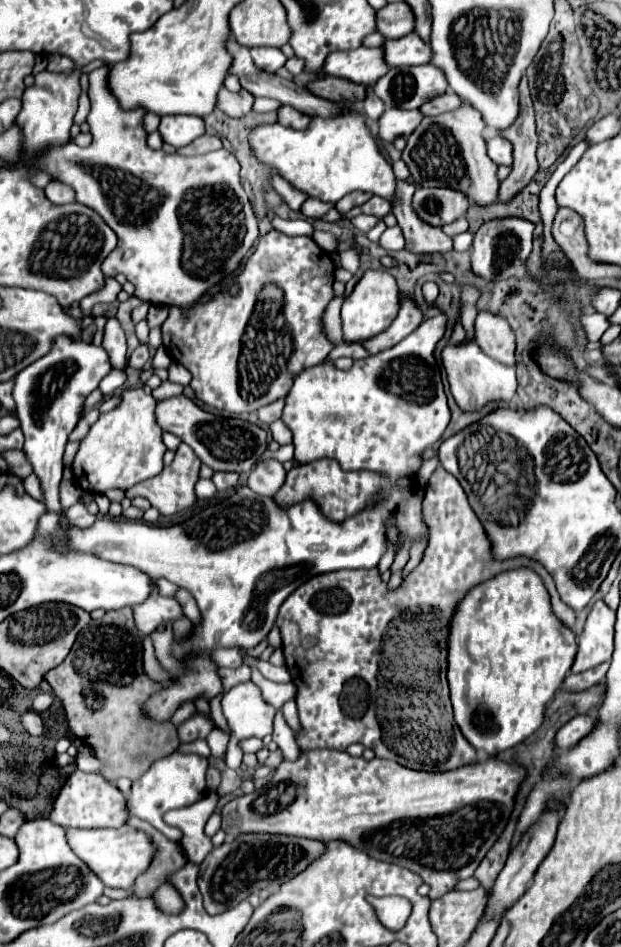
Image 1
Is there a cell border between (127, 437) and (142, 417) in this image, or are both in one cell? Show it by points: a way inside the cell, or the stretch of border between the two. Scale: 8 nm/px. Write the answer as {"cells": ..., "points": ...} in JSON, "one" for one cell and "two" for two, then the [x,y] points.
{"cells":"one","points":[[135,427]]}

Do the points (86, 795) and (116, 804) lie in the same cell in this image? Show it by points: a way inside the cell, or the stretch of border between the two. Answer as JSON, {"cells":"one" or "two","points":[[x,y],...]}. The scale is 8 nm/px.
{"cells":"one","points":[[102,806]]}

